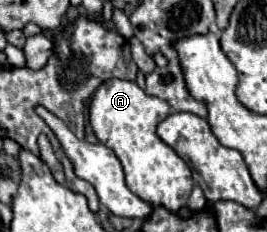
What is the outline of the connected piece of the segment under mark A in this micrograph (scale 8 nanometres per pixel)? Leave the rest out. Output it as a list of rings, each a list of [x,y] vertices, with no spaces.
[[[109,79],[95,91],[89,105],[89,123],[101,145],[111,147],[125,169],[127,187],[145,203],[161,205],[177,213],[193,189],[193,177],[187,163],[157,137],[157,125],[169,115],[169,103],[147,95],[135,81]]]

